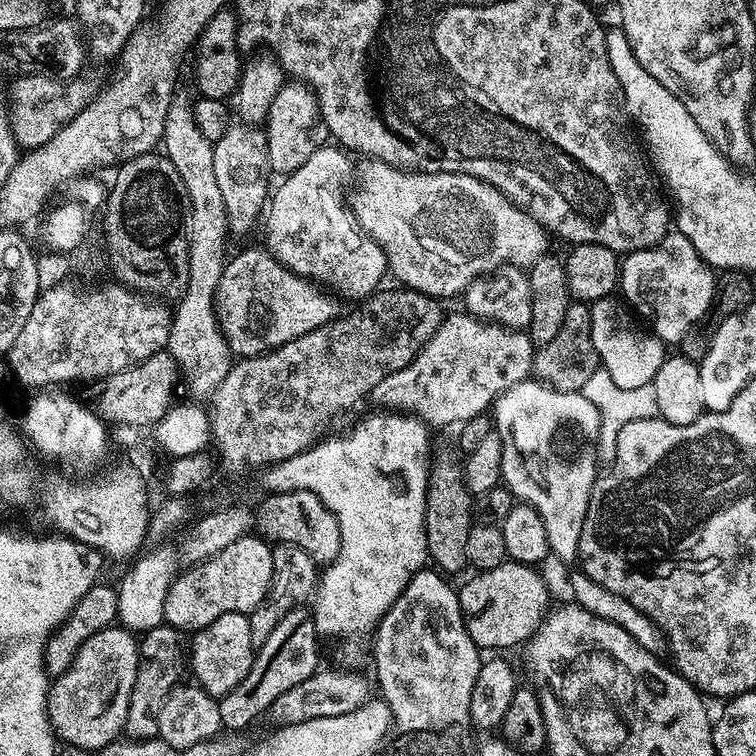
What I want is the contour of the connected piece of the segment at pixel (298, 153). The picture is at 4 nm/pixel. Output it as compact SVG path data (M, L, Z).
M286 82L280 87L274 103L270 106L270 114L266 121L266 135L268 137L268 166L273 173L276 171L277 177L280 178L298 170L298 166L302 166L302 162L306 162L306 158L310 158L310 154L314 154L314 150L325 147L329 143L328 127L316 102L316 93L307 84Z

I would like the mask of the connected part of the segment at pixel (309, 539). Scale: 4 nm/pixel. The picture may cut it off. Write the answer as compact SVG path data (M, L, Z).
M282 492L271 495L262 508L258 524L264 527L263 535L269 541L302 546L318 566L333 564L340 556L340 527L336 513L312 492Z

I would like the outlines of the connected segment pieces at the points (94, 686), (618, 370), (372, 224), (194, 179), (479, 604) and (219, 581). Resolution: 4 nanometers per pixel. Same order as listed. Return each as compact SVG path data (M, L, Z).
M116 626L86 638L86 642L82 642L82 650L78 650L72 665L51 681L48 693L48 717L52 723L52 731L56 733L57 737L64 739L65 736L70 740L68 742L71 747L81 748L85 752L91 752L91 750L98 752L119 739L119 735L115 732L104 732L104 730L112 730L110 720L114 720L114 716L118 712L122 714L122 710L125 710L124 704L122 704L122 700L118 704L118 698L116 698L116 702L110 702L114 698L106 698L106 690L104 690L106 674L98 672L100 668L106 668L106 658L110 658L108 656L110 654L110 636L120 636L120 634L116 634Z
M609 298L591 301L594 350L598 350L601 365L608 371L610 378L614 378L617 386L622 386L622 390L638 390L638 386L651 384L658 374L658 366L662 366L666 359L666 345L653 336L647 327L637 323L629 309L617 300Z
M368 162L360 172L360 189L356 192L356 197L351 197L350 207L356 213L356 221L360 223L363 233L383 250L388 259L388 272L396 275L401 285L411 288L414 292L421 292L423 296L441 298L440 296L459 297L468 285L474 283L479 276L484 276L488 272L506 264L517 266L531 266L539 256L545 255L549 251L549 233L532 216L521 211L516 204L511 204L500 191L484 180L479 180L466 174L457 172L405 172L403 169L394 168L389 164L379 162Z
M184 86L177 87L166 114L162 152L170 162L174 162L174 170L178 170L189 198L191 211L187 225L190 278L182 298L175 305L176 313L173 311L170 316L172 325L168 331L166 351L176 360L183 383L188 383L189 390L201 398L212 395L218 382L226 378L234 363L226 338L220 331L220 321L216 318L216 291L226 263L224 251L228 248L230 233L226 222L226 206L222 203L222 193L214 175L212 145L213 141L208 140L206 134L202 134L198 128L193 97L188 97Z
M503 562L493 569L477 571L464 585L459 585L460 609L464 615L464 625L477 648L512 648L523 640L531 641L544 623L550 611L548 605L548 584L539 576L537 569L530 564Z
M249 534L230 542L226 550L214 554L209 560L193 563L176 576L166 595L163 623L177 628L181 634L195 634L214 618L222 618L222 614L231 612L253 612L266 598L268 588L272 584L273 545L267 539Z

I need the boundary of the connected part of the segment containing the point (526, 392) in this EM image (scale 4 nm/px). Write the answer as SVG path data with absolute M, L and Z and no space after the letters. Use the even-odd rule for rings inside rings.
M529 378L510 386L497 398L494 405L496 425L494 431L501 438L501 476L503 487L517 501L534 509L542 520L548 539L548 551L568 564L580 555L578 542L582 534L582 522L590 502L592 487L596 484L600 464L600 415L583 392L563 392L550 388L535 378Z

